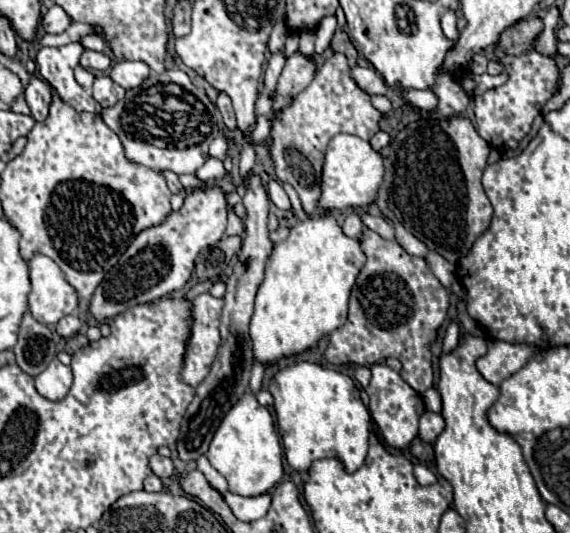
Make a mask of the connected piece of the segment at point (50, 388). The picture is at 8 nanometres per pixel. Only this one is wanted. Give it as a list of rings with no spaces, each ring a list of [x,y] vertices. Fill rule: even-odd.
[[[57,358],[39,374],[35,376],[37,392],[49,400],[61,400],[69,392],[73,382],[71,368],[61,364]]]

